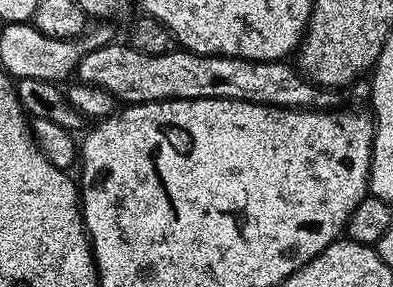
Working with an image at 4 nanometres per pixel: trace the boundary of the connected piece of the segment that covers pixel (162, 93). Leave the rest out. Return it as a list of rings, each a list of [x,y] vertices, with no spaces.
[[[94,46],[83,56],[77,65],[76,77],[84,85],[98,90],[111,92],[114,99],[125,104],[139,102],[168,102],[170,98],[183,100],[199,100],[200,98],[214,98],[215,100],[247,100],[264,106],[285,106],[288,110],[327,110],[338,105],[338,91],[333,88],[318,86],[310,82],[296,65],[288,61],[268,62],[267,60],[247,60],[235,56],[219,56],[218,54],[192,54],[190,50],[175,48],[163,56],[151,56],[135,49],[134,46]]]

